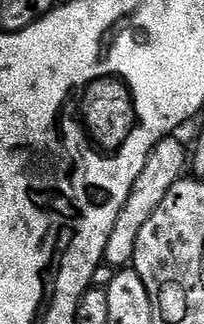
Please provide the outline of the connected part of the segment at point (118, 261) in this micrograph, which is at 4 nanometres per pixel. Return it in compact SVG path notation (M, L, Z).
M171 135L165 137L148 155L148 163L144 163L144 171L140 171L140 179L132 187L128 195L128 203L116 215L116 223L112 227L112 235L108 235L108 247L104 258L105 264L113 267L126 267L134 260L136 251L136 238L140 236L140 230L143 229L144 223L152 219L152 211L160 207L160 202L164 195L176 184L177 181L183 180L185 169L188 169L188 149L178 142L177 136Z

